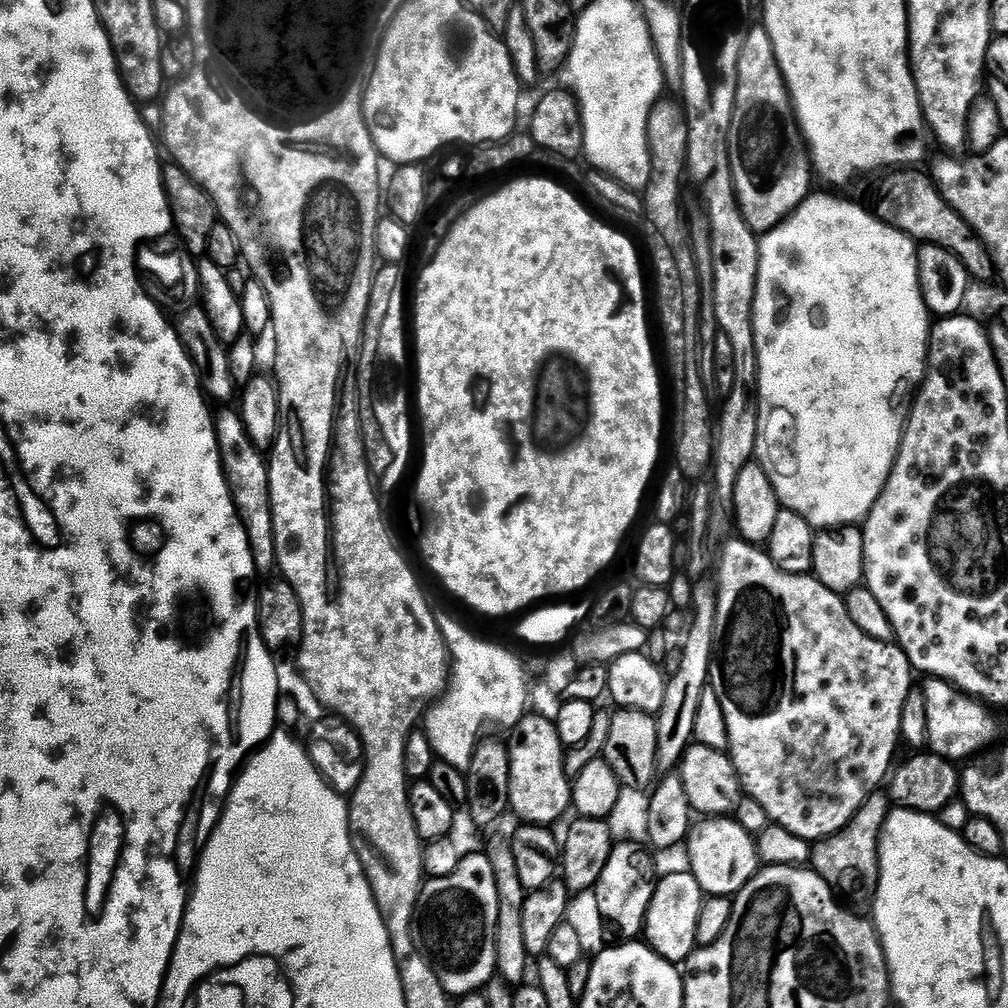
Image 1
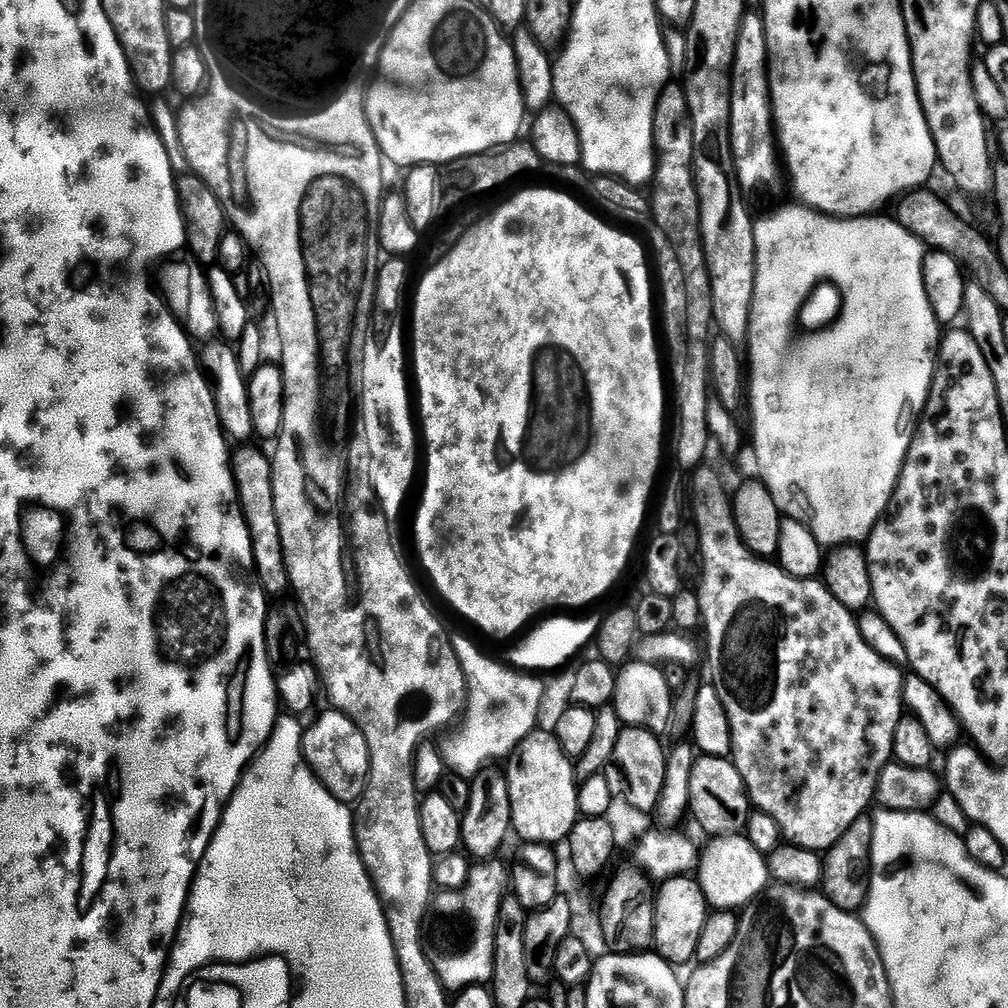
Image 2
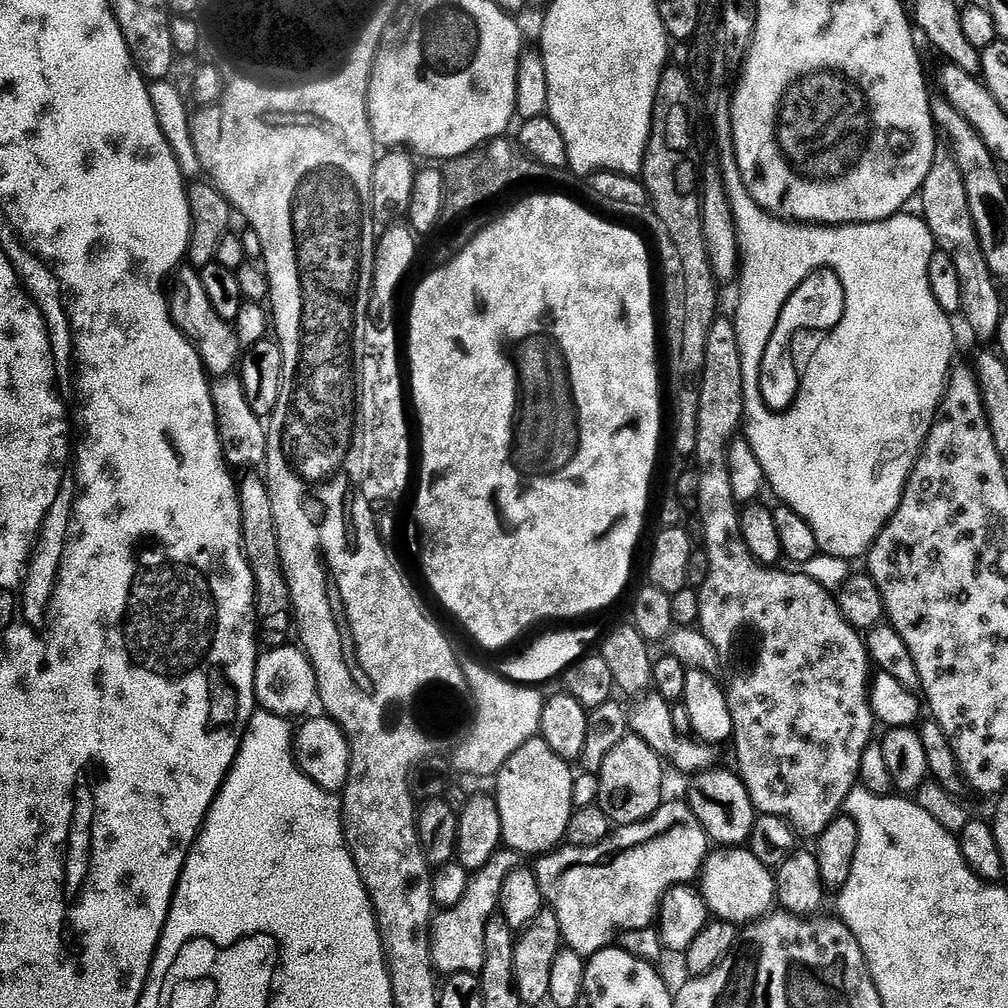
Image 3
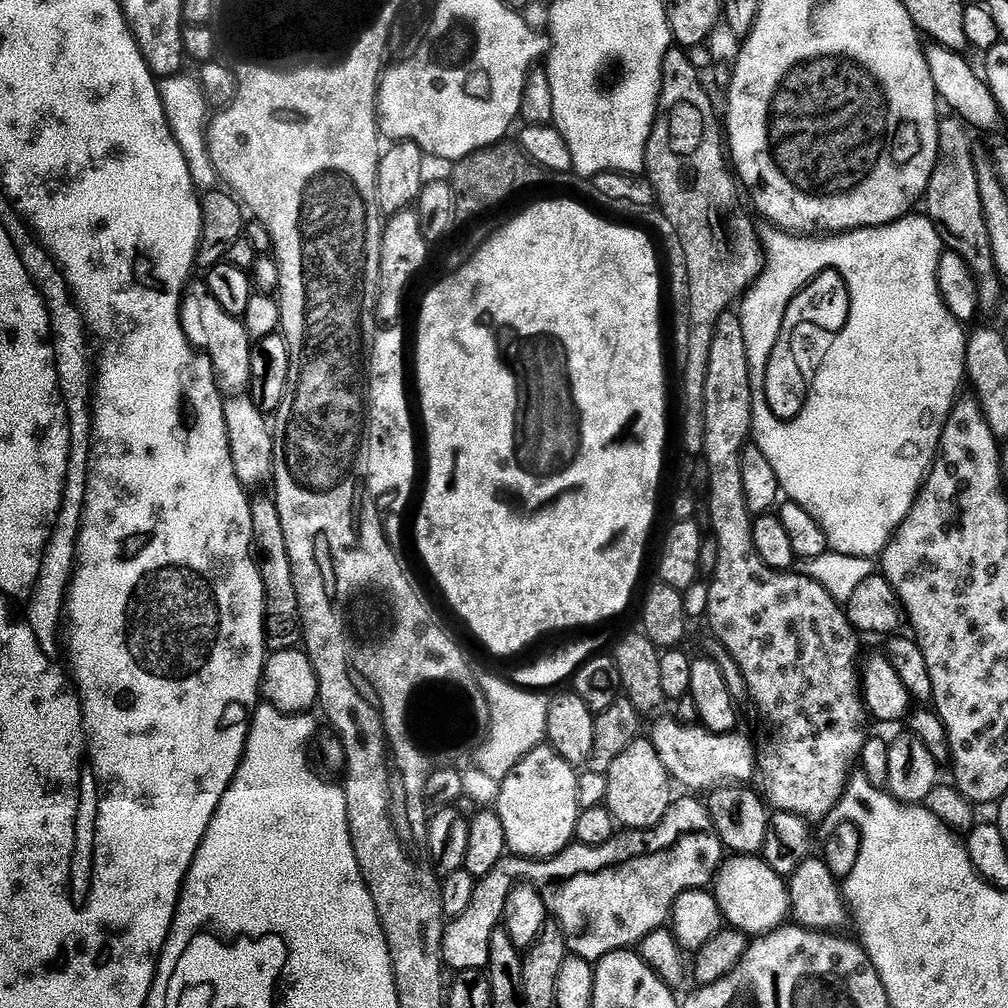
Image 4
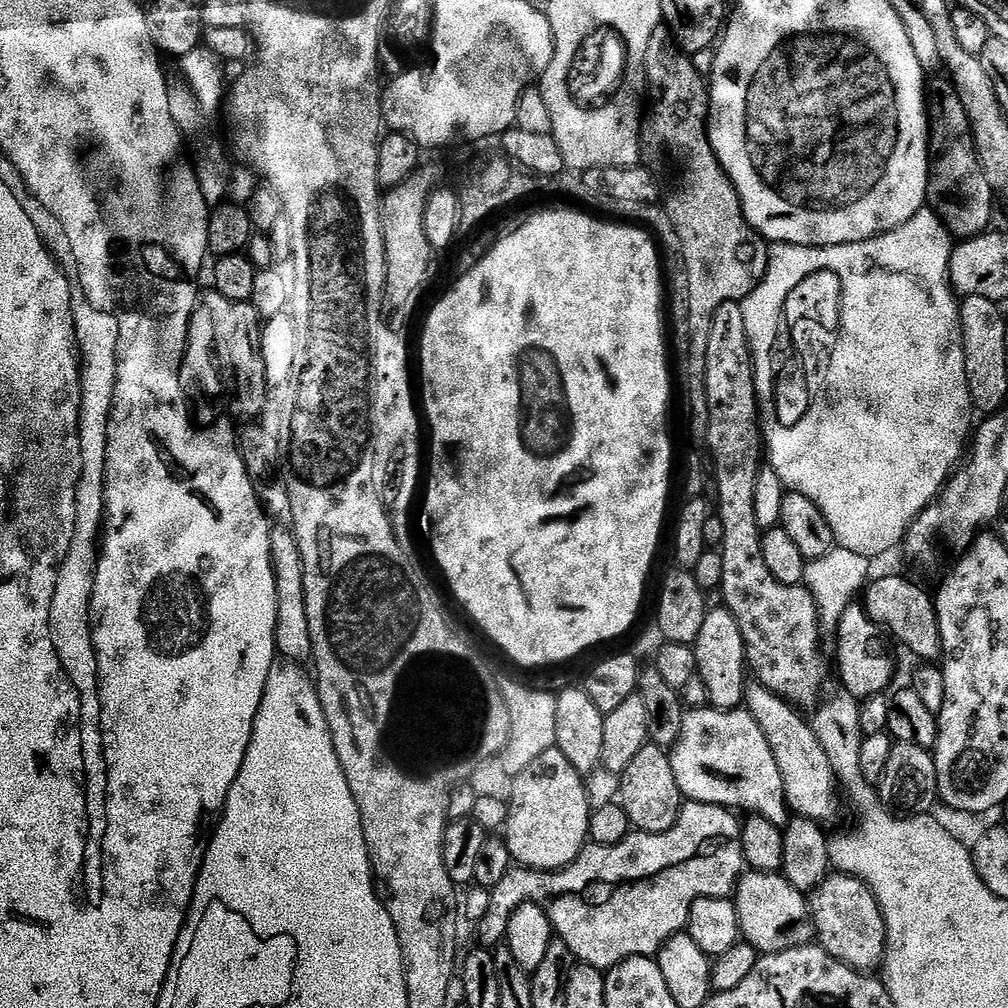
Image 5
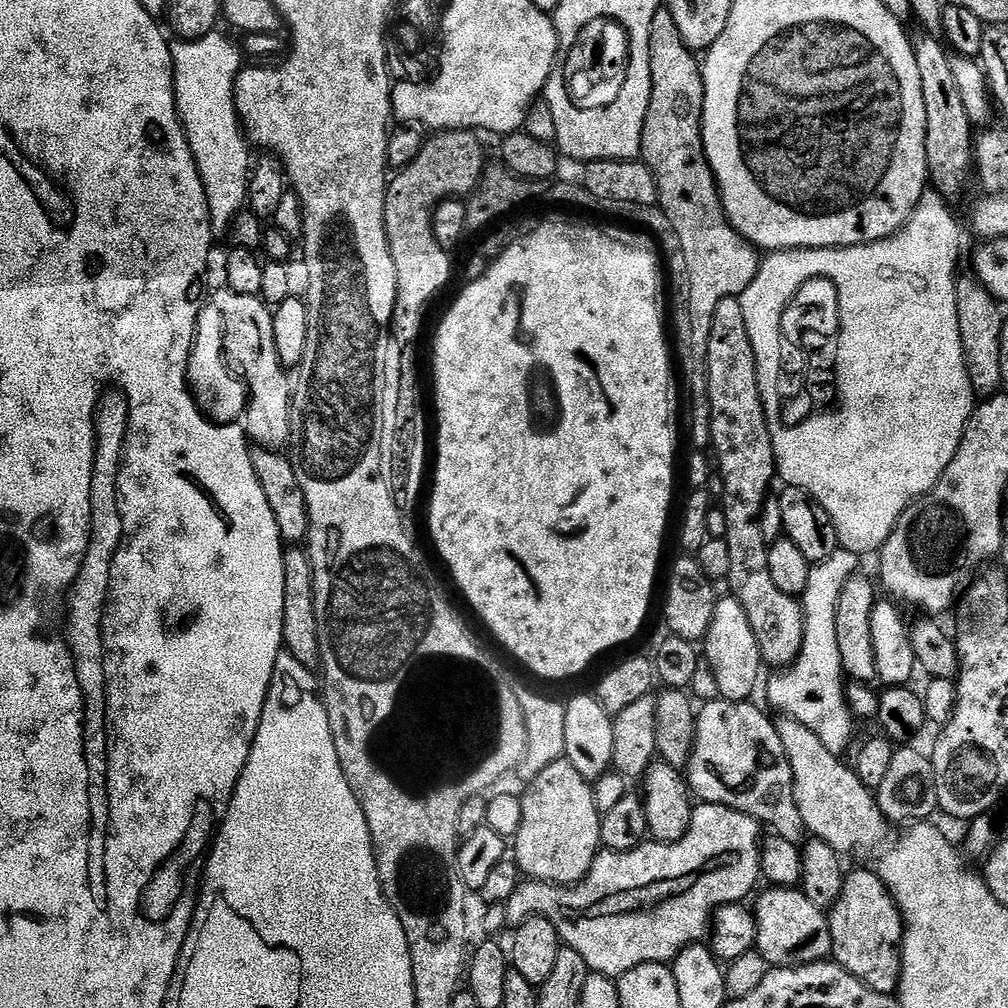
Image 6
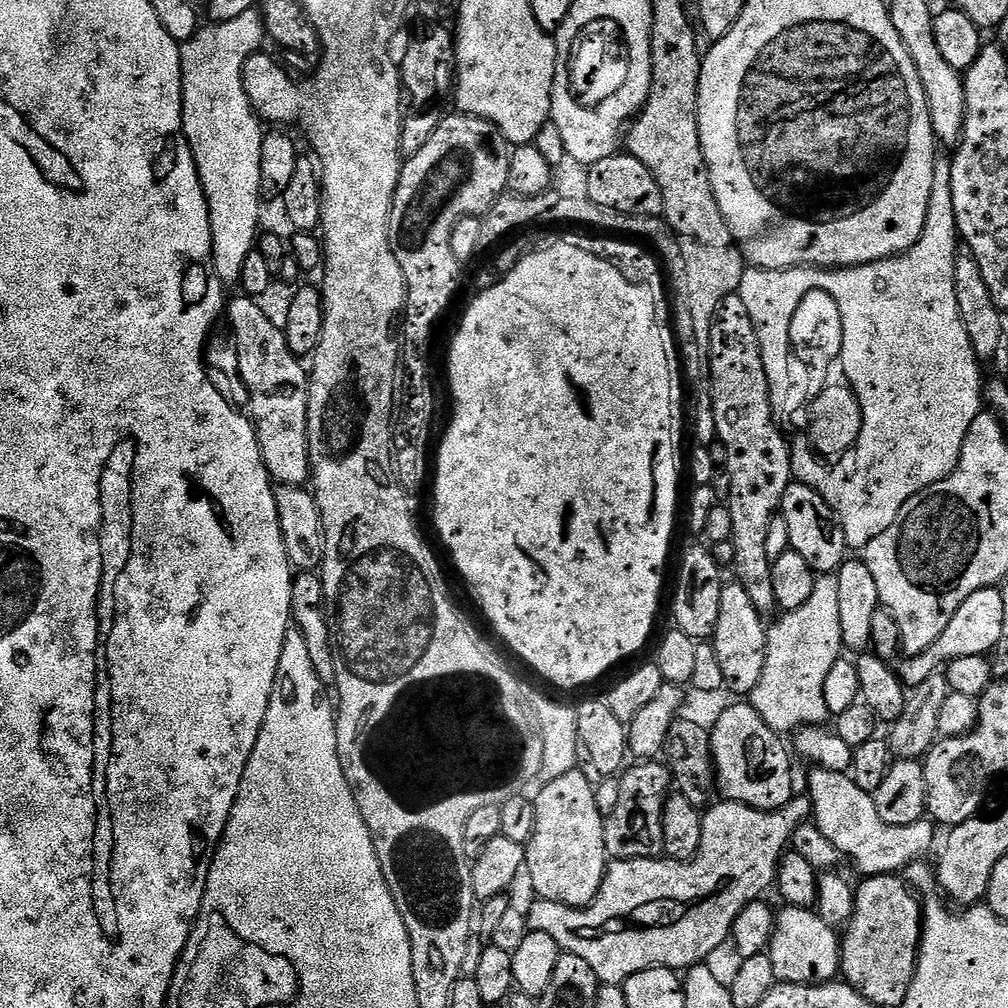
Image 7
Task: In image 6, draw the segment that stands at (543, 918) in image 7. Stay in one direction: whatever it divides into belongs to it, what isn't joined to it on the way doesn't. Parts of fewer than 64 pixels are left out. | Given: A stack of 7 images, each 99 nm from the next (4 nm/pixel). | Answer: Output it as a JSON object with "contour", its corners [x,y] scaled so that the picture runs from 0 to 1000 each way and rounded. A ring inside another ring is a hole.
{"contour":[[[694,796],[688,801],[683,826],[670,837],[640,835],[639,845],[596,844],[583,860],[587,873],[591,873],[591,881],[595,881],[595,885],[591,885],[591,889],[583,889],[583,885],[579,885],[577,901],[581,901],[581,907],[589,907],[589,899],[583,899],[583,897],[591,895],[603,885],[611,885],[617,881],[623,883],[623,877],[619,877],[619,869],[623,869],[623,861],[631,861],[631,865],[635,865],[635,879],[637,879],[655,871],[679,867],[690,861],[690,858],[696,857],[702,849],[716,845],[718,841],[728,843],[728,847],[724,847],[724,853],[722,853],[722,857],[726,857],[722,859],[722,863],[700,869],[697,876],[692,877],[685,887],[661,897],[649,907],[591,913],[589,909],[579,909],[577,902],[568,905],[563,898],[563,889],[560,889],[560,879],[547,877],[544,881],[532,881],[535,873],[524,871],[512,878],[512,901],[508,901],[508,909],[518,909],[521,913],[540,910],[550,918],[557,934],[563,939],[573,942],[573,946],[577,946],[586,963],[596,964],[599,968],[614,970],[627,960],[632,960],[634,956],[666,954],[683,938],[699,932],[706,907],[710,902],[717,897],[732,897],[743,892],[741,889],[745,887],[750,873],[755,872],[756,824],[754,825],[754,821],[756,822],[755,814],[749,813],[747,810],[741,810],[738,806],[715,798]]]}

